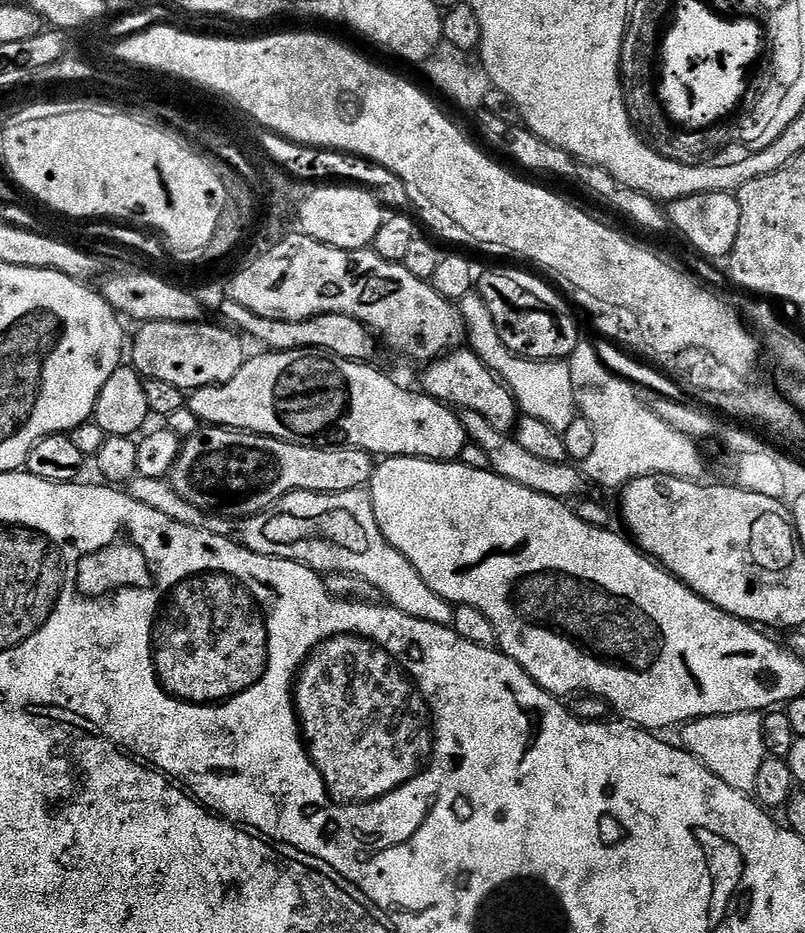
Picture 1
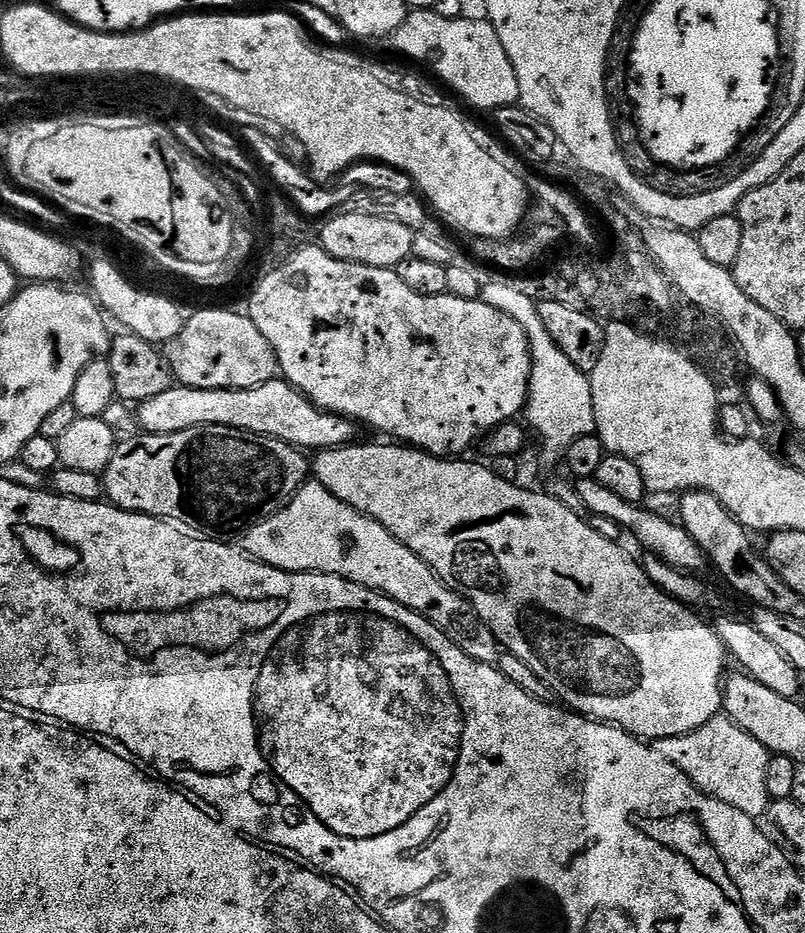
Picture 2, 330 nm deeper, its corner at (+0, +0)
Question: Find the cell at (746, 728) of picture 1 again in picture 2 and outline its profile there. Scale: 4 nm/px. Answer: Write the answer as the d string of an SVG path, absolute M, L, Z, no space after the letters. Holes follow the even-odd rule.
M710 719L685 736L655 741L654 749L657 755L668 760L681 775L712 799L726 802L753 818L763 817L764 811L768 809L770 797L766 790L766 766L770 753L762 746L762 742L758 742L758 738L746 734L746 730L731 720Z

